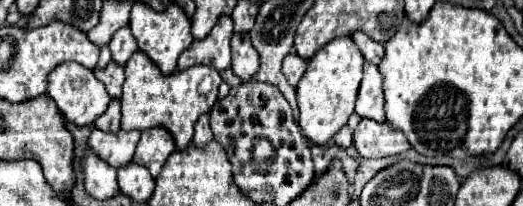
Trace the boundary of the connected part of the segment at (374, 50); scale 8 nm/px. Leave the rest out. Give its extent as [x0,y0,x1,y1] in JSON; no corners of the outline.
[352,30,384,64]

